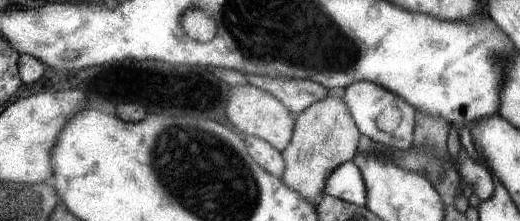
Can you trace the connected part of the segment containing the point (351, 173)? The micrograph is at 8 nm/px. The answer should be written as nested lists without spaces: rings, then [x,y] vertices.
[[[354,161],[340,164],[327,180],[324,195],[330,195],[355,205],[366,205],[366,184],[364,175],[359,165]]]

